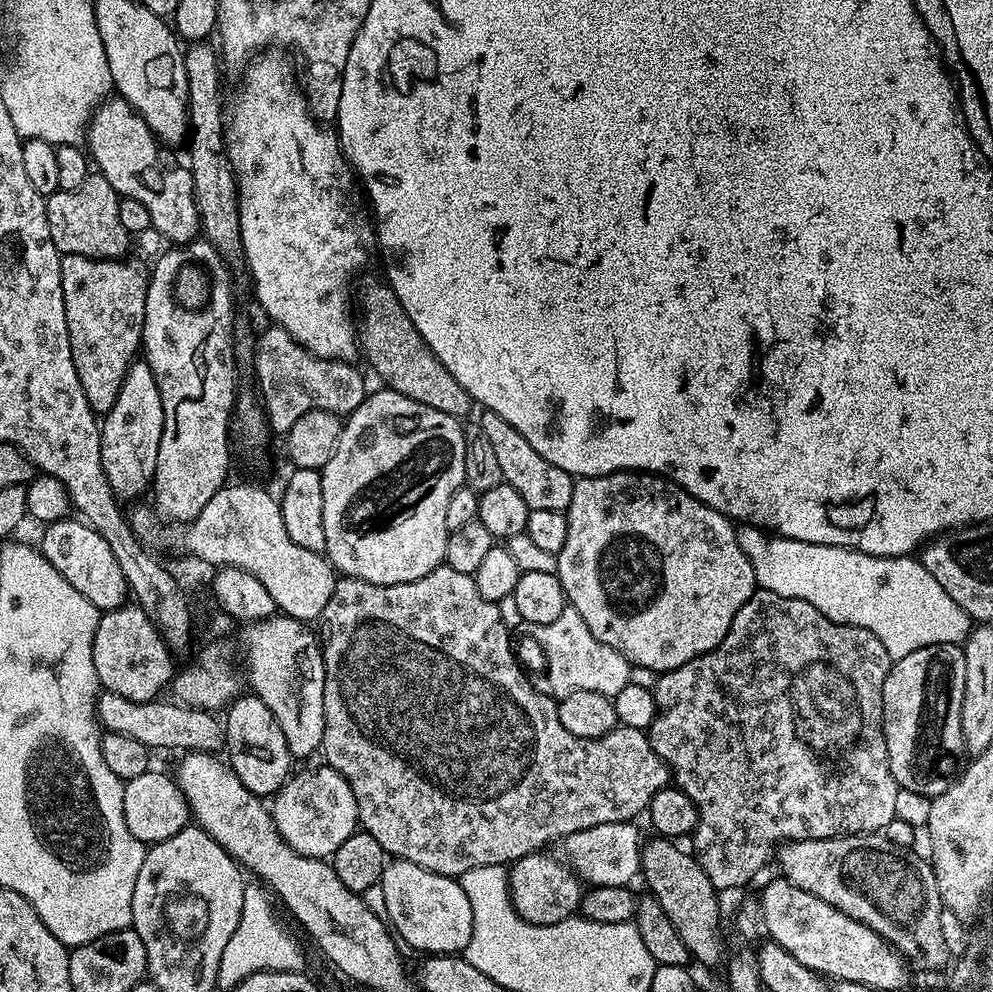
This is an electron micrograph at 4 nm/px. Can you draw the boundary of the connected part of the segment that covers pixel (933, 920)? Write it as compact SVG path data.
M882 834L831 836L828 840L790 840L779 849L779 875L794 886L830 902L842 914L870 926L874 934L891 944L913 969L925 968L932 972L950 960L950 953L942 932L942 914L946 911L940 898L938 882L931 863L916 850L899 848Z

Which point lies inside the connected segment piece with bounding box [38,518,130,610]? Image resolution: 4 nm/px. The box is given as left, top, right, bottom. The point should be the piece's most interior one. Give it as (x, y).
(81, 555)

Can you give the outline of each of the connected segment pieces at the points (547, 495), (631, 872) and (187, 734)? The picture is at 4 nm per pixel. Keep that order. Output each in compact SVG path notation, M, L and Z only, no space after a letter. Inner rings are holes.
M487 410L481 413L478 423L482 426L482 434L486 434L490 446L494 446L498 467L502 469L503 483L514 486L514 490L522 494L531 510L558 510L567 513L570 494L574 494L573 476L554 466L554 462L546 462L546 458L542 458L542 454L538 454L538 450L534 450L534 446L530 446L530 442L526 442L526 438L522 438L522 434L518 434L518 430L510 426L510 422L506 422L506 418Z
M606 822L602 826L590 826L590 830L578 830L563 837L563 859L569 868L588 886L628 886L641 875L640 850L642 839L635 823Z
M101 691L96 698L96 719L101 729L138 738L150 750L180 748L216 754L225 747L224 726L219 715L200 708L185 708L175 702L160 703L159 699L134 702L130 698L122 698L122 694Z

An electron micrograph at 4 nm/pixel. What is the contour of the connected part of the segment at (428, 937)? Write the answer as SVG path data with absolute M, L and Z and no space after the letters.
M403 862L404 912L396 916L394 932L401 941L424 952L420 954L460 954L472 933L472 907L459 879L426 870L414 862Z

